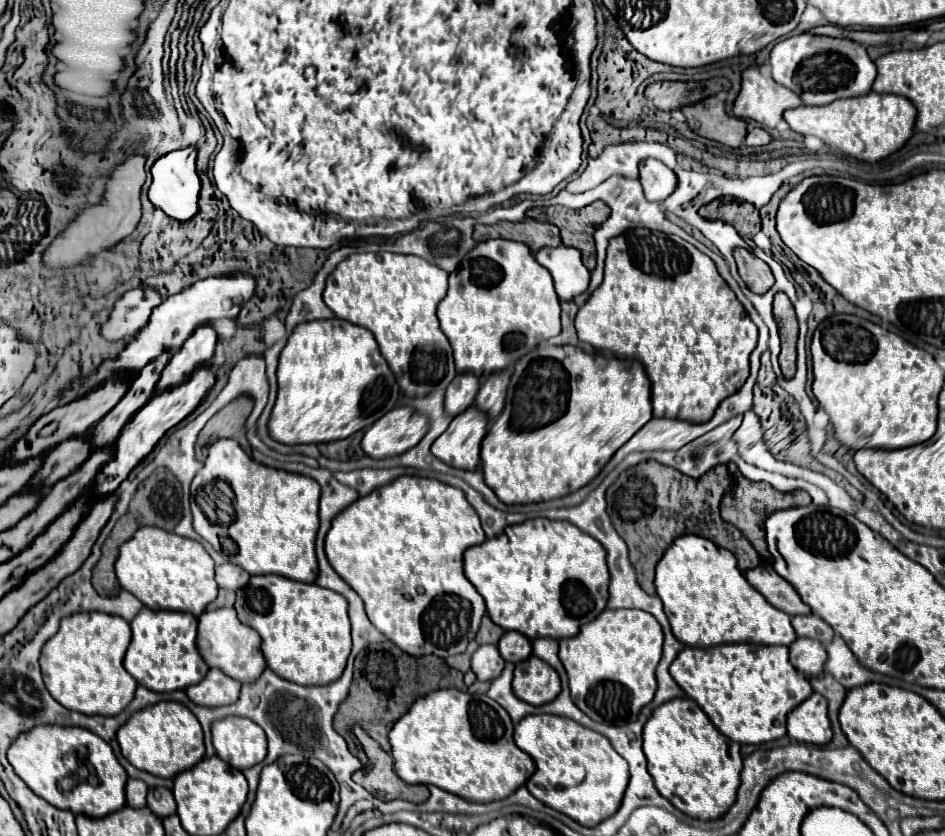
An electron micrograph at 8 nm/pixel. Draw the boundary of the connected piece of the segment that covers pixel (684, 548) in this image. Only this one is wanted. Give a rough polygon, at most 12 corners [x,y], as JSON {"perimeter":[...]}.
{"perimeter":[[678,537],[656,565],[672,633],[690,647],[790,645],[736,557]]}

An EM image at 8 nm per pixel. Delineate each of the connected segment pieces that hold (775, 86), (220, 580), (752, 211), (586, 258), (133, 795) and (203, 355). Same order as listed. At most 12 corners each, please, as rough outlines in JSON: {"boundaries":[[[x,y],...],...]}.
{"boundaries":[[[762,65],[742,71],[732,113],[776,127],[802,101],[764,75]],[[234,563],[216,567],[218,587],[236,591],[250,575]],[[726,201],[718,217],[736,227],[738,235],[754,247],[760,231],[760,213],[744,201]],[[604,201],[582,209],[552,205],[544,213],[560,229],[562,243],[576,247],[592,271],[592,233],[610,217]],[[128,779],[126,803],[130,807],[146,805],[146,783]],[[198,327],[170,357],[154,387],[176,387],[212,357],[216,331]]]}

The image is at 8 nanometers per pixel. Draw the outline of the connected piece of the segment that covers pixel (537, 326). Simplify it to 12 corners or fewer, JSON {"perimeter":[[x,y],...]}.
{"perimeter":[[478,243],[438,319],[456,371],[486,377],[560,333],[524,243]]}

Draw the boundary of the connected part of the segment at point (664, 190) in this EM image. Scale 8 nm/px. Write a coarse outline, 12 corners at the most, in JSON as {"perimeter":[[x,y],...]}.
{"perimeter":[[662,161],[640,163],[648,201],[664,201],[678,177]]}

